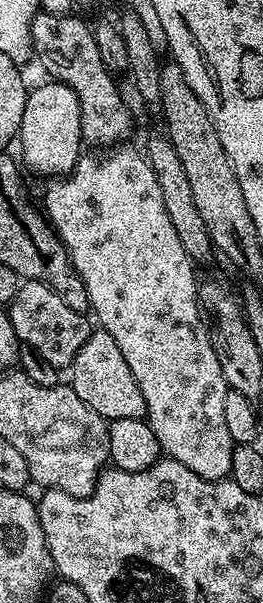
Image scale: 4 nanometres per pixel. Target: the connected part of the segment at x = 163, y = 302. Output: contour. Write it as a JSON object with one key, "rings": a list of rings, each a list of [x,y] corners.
{"rings":[[[128,146],[117,147],[107,154],[96,154],[100,156],[81,155],[80,160],[67,176],[53,179],[49,183],[52,185],[44,192],[42,211],[48,223],[60,236],[61,242],[66,246],[68,257],[86,286],[91,315],[94,320],[94,315],[96,315],[96,320],[100,323],[97,325],[103,331],[108,332],[110,338],[114,338],[114,342],[118,342],[118,350],[122,350],[122,358],[126,358],[126,363],[130,366],[130,374],[134,374],[134,382],[138,382],[138,390],[142,390],[142,398],[146,398],[148,411],[146,419],[148,425],[154,430],[154,438],[158,438],[161,453],[167,459],[182,462],[182,466],[194,470],[198,478],[222,480],[230,473],[230,458],[234,447],[224,416],[224,400],[229,387],[222,378],[222,366],[218,366],[218,354],[214,354],[209,329],[207,327],[204,329],[205,317],[202,315],[202,305],[198,299],[198,279],[196,280],[196,272],[192,269],[194,261],[186,254],[186,246],[182,246],[182,238],[178,238],[178,230],[174,230],[174,225],[170,223],[170,214],[166,214],[166,202],[162,202],[162,190],[158,187],[156,172],[141,153],[139,156],[134,149],[124,147]]]}

